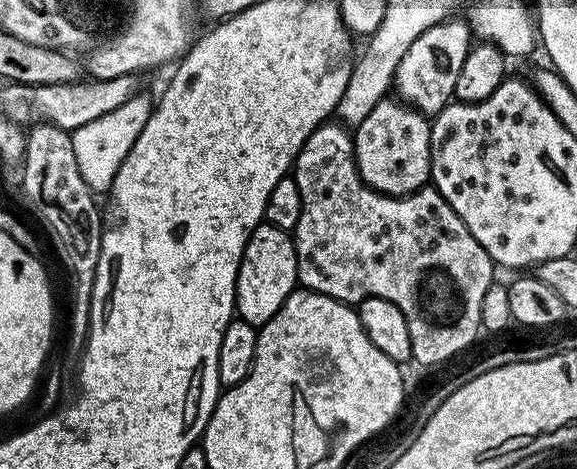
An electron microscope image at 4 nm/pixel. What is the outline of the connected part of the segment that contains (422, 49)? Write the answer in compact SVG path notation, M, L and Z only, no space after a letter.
M454 17L443 20L439 25L431 25L431 29L427 29L427 33L420 35L411 49L403 53L403 61L399 61L397 72L393 74L396 94L411 105L412 110L426 117L435 117L448 103L454 102L455 81L459 77L459 69L463 69L463 61L467 61L471 46L469 24L459 20Z

